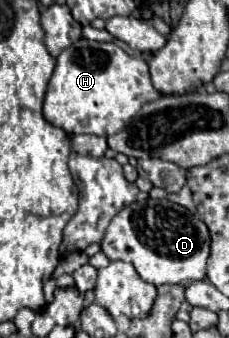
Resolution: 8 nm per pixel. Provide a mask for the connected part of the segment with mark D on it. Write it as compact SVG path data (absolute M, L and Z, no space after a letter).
M147 199L123 207L109 223L101 241L101 251L109 259L133 263L143 281L153 285L191 283L205 279L205 263L209 257L207 225L181 205L167 199Z

